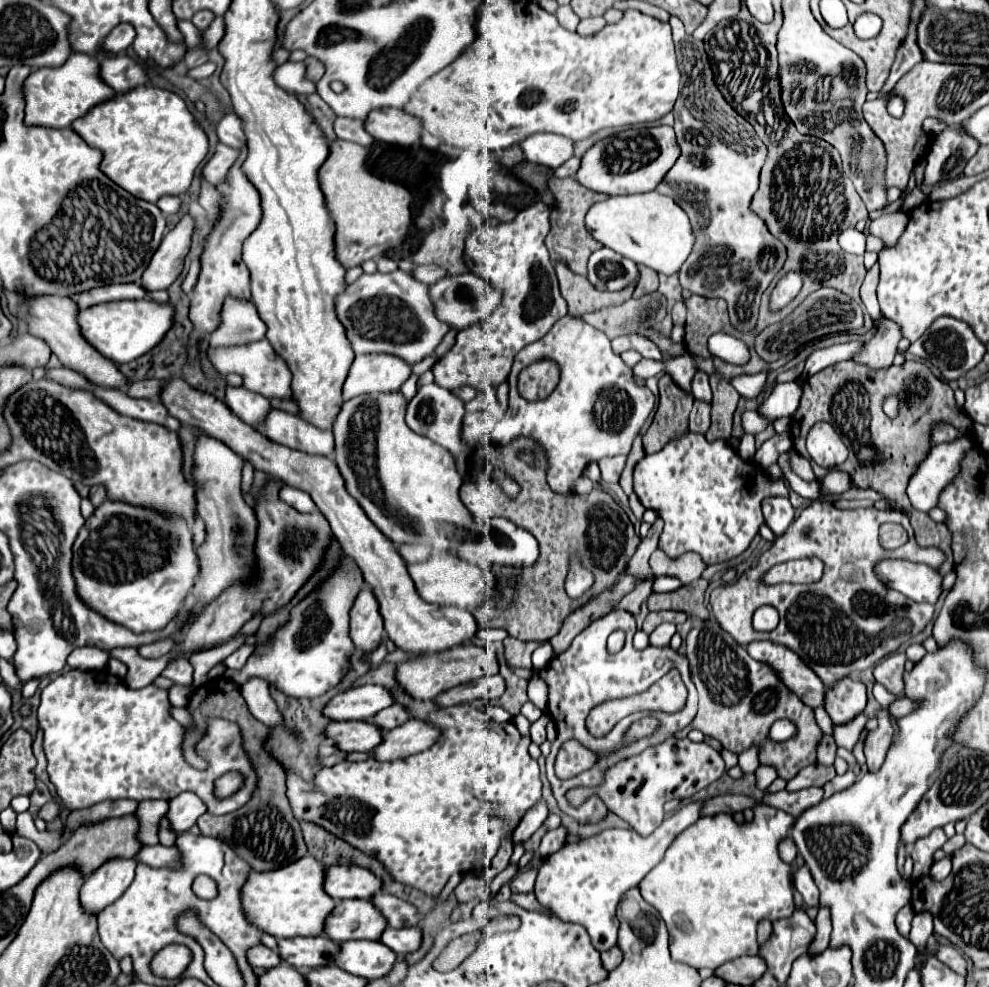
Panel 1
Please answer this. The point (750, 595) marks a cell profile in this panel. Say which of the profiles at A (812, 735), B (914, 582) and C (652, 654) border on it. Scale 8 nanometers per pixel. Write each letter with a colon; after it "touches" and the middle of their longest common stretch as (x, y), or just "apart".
A: touches (727, 632)
B: touches (893, 588)
C: apart

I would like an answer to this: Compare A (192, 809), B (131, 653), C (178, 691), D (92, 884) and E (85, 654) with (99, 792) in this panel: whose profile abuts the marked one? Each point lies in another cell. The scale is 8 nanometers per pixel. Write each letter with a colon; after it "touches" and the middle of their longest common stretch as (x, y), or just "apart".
A: touches (195, 795)
B: touches (135, 688)
C: touches (168, 699)
D: apart
E: touches (88, 669)

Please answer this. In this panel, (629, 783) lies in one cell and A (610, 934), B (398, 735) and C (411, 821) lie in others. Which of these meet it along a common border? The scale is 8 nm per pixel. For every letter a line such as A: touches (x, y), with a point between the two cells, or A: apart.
A: touches (651, 832)
B: apart
C: apart

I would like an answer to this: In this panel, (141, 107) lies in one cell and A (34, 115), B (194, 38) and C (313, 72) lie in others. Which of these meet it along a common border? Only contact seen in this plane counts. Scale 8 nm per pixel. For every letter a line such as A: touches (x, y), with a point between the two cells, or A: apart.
A: touches (91, 108)
B: apart
C: apart

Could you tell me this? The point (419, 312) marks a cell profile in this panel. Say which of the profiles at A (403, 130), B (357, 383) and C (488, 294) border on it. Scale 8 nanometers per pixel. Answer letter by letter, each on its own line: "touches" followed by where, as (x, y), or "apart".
A: apart
B: touches (387, 353)
C: touches (434, 311)

